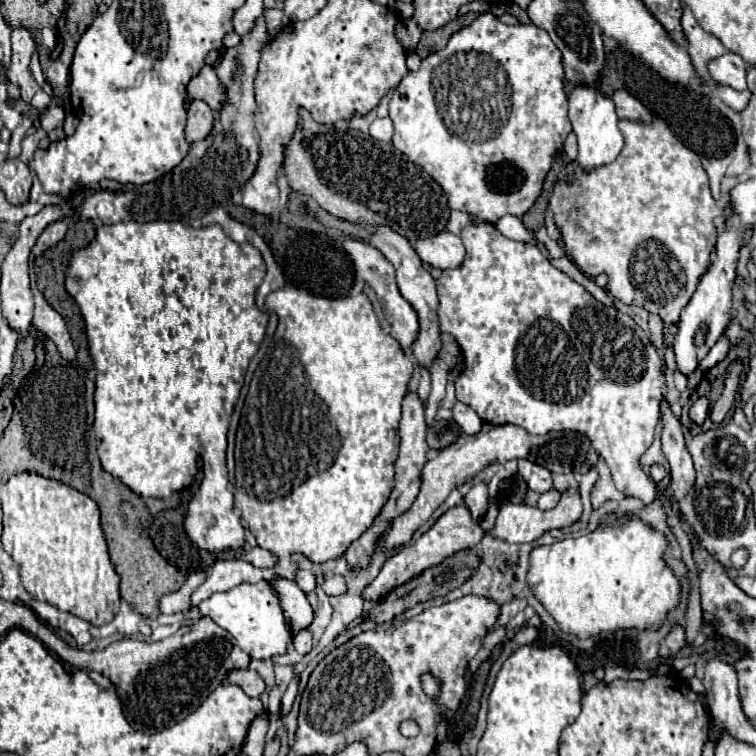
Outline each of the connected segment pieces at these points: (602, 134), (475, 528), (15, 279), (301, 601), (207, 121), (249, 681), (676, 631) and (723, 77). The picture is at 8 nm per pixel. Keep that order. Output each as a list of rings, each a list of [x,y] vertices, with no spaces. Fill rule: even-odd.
[[[589,87],[573,89],[573,93],[569,95],[569,119],[573,123],[573,131],[579,141],[577,163],[583,169],[595,169],[615,161],[615,157],[623,149],[623,135],[617,127],[619,119],[615,115],[615,103],[609,97],[603,97]]]
[[[451,507],[445,515],[441,515],[441,517],[437,519],[437,523],[435,523],[427,533],[421,535],[421,539],[417,539],[417,541],[415,541],[413,545],[409,545],[409,547],[403,547],[397,555],[393,555],[393,557],[385,563],[385,567],[383,567],[381,573],[379,573],[379,577],[363,591],[363,597],[369,599],[369,601],[373,601],[373,603],[377,603],[383,595],[387,595],[387,591],[391,591],[391,589],[395,589],[395,587],[407,583],[413,575],[419,575],[419,573],[423,573],[425,569],[439,565],[443,559],[455,555],[457,551],[475,547],[485,535],[487,535],[487,533],[481,529],[481,525],[471,517],[471,513],[469,513],[465,507]]]
[[[67,203],[61,205],[53,205],[53,207],[43,207],[35,217],[27,217],[21,221],[19,225],[19,237],[13,243],[9,255],[5,257],[1,271],[3,271],[3,279],[1,279],[1,309],[3,309],[3,317],[7,319],[9,327],[21,335],[27,335],[29,327],[31,327],[31,319],[33,319],[33,293],[29,289],[29,255],[31,249],[37,241],[37,237],[41,235],[41,231],[53,223],[63,219],[65,215],[71,215],[71,207]]]
[[[275,577],[269,583],[273,591],[279,595],[279,605],[283,607],[283,615],[291,631],[299,633],[301,629],[307,629],[313,621],[313,609],[299,585],[293,579],[285,577]]]
[[[191,101],[185,135],[189,143],[203,141],[213,127],[213,111],[205,101]]]
[[[235,669],[229,673],[229,681],[237,683],[249,697],[259,697],[265,691],[263,677],[253,669]]]
[[[675,625],[671,629],[671,633],[663,639],[659,653],[661,653],[661,657],[675,657],[685,645],[687,645],[687,641],[685,641],[685,629],[681,625]]]
[[[729,51],[729,53],[713,59],[709,63],[709,73],[711,73],[711,79],[715,83],[729,85],[729,87],[733,87],[737,91],[747,89],[747,81],[745,81],[747,63],[737,53]]]

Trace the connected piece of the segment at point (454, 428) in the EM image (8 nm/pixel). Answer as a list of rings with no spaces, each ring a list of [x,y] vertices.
[[[451,419],[451,421],[437,421],[435,427],[429,427],[427,429],[427,443],[429,443],[429,449],[433,451],[439,451],[439,449],[445,449],[447,445],[455,443],[459,439],[459,435],[463,435],[463,431],[459,431],[459,425]]]

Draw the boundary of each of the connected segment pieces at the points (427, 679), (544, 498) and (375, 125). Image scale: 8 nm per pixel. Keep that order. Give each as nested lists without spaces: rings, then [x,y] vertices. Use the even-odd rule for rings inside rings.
[[[423,673],[423,675],[421,675],[421,687],[423,687],[423,691],[425,691],[431,699],[435,699],[435,697],[439,695],[439,681],[437,681],[435,675],[431,675],[431,673]]]
[[[557,489],[545,491],[545,493],[539,497],[539,509],[553,509],[553,507],[559,503],[559,497],[561,497],[561,493],[559,493]]]
[[[389,117],[385,119],[375,119],[369,127],[369,135],[373,139],[379,139],[379,141],[391,141],[391,135],[393,135],[393,123]]]

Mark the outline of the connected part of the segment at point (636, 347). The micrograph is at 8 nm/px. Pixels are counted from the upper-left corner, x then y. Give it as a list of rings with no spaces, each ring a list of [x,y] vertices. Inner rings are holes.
[[[471,223],[469,227],[465,227],[461,231],[461,241],[463,241],[465,251],[467,251],[465,259],[463,259],[463,267],[447,269],[437,279],[437,293],[441,293],[441,297],[439,297],[441,299],[441,309],[439,309],[441,331],[451,333],[457,339],[461,351],[463,351],[463,359],[465,359],[465,367],[463,367],[459,379],[455,381],[457,399],[461,403],[469,405],[481,417],[481,421],[491,423],[491,425],[511,423],[511,425],[519,425],[519,427],[527,429],[533,435],[545,435],[549,431],[577,431],[577,433],[587,435],[591,445],[599,453],[599,457],[611,469],[611,475],[613,475],[617,489],[625,495],[639,497],[643,503],[651,503],[655,499],[655,483],[645,475],[639,459],[649,449],[649,445],[653,443],[655,425],[661,419],[661,405],[665,401],[665,395],[663,395],[665,375],[663,375],[663,361],[657,355],[657,349],[651,345],[647,333],[633,321],[633,317],[629,317],[629,315],[625,315],[613,307],[601,305],[579,283],[575,283],[563,271],[555,269],[549,263],[549,259],[541,253],[539,247],[507,239],[491,223]]]

